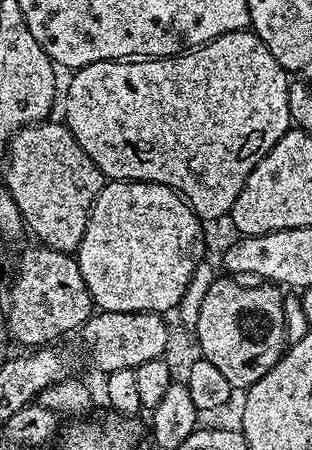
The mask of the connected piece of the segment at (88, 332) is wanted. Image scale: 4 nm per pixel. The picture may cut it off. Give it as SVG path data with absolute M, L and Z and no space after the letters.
M134 312L93 313L84 323L84 346L88 349L88 358L105 375L122 368L135 370L138 364L146 364L146 360L161 357L168 346L168 326L159 314L135 314Z

